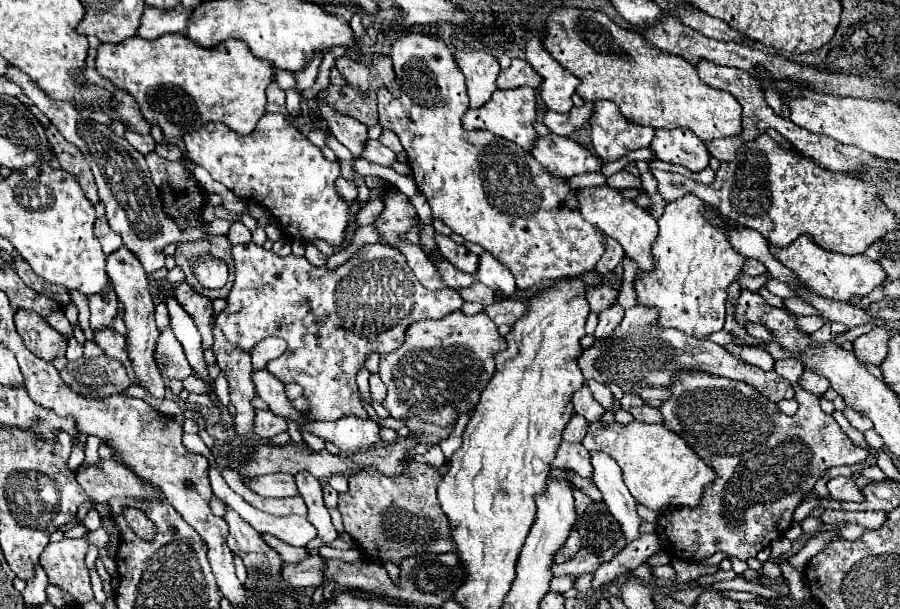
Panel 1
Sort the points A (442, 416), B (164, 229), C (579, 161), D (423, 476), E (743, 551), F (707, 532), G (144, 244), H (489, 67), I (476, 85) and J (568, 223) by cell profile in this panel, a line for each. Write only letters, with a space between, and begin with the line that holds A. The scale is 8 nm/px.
A
B G
C
D
E F
H I
J

